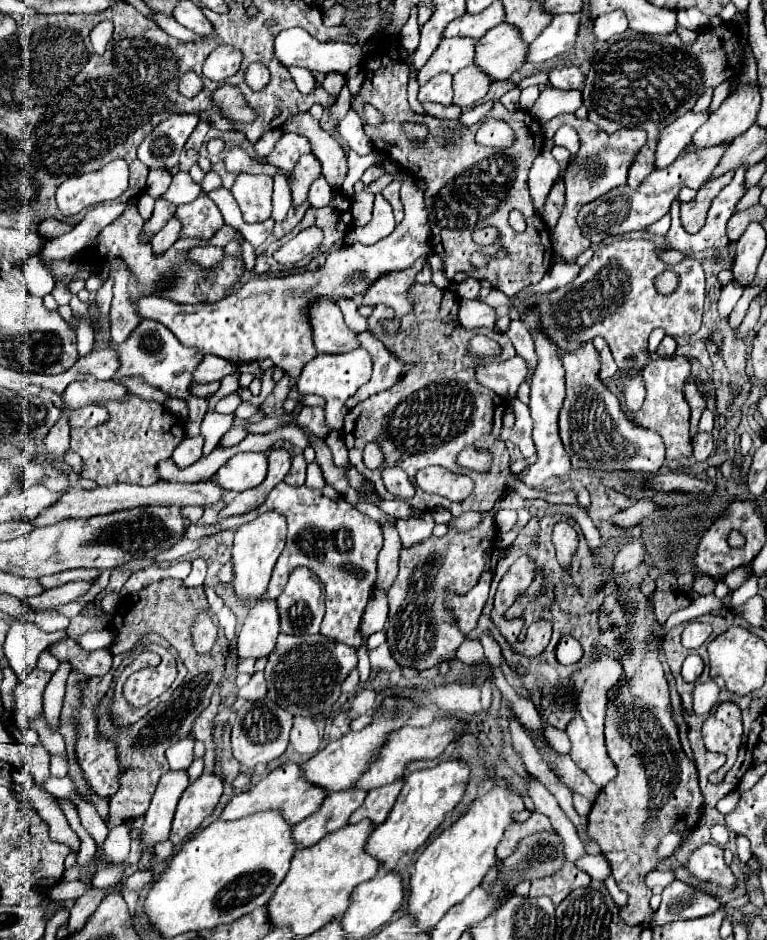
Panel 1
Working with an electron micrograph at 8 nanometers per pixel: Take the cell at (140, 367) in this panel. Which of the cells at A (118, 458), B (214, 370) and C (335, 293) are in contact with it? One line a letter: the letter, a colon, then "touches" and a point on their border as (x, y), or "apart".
A: touches (184, 430)
B: touches (197, 368)
C: touches (174, 334)

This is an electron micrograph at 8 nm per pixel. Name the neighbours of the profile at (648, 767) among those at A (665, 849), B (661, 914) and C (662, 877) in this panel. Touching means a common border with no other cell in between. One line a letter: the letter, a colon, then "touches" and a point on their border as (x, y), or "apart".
A: touches (663, 838)
B: touches (647, 919)
C: touches (645, 878)

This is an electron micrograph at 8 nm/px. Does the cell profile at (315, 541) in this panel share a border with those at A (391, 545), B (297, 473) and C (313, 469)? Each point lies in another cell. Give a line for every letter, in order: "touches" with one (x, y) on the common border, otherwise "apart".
A: touches (378, 553)
B: touches (293, 485)
C: touches (314, 489)

